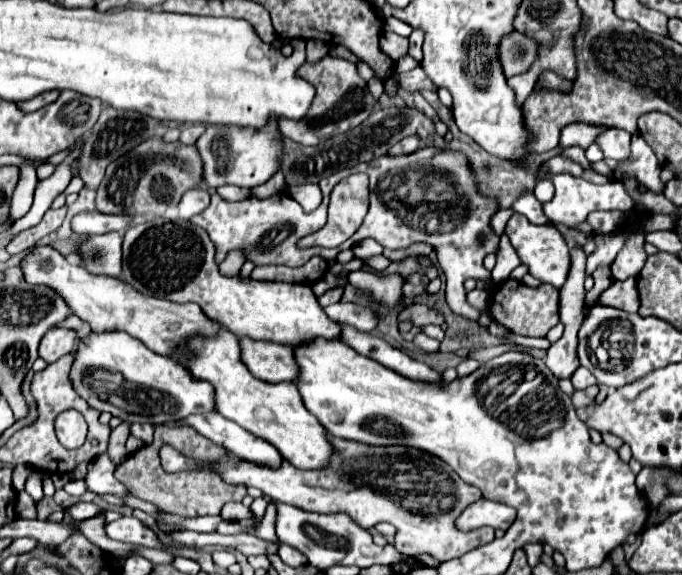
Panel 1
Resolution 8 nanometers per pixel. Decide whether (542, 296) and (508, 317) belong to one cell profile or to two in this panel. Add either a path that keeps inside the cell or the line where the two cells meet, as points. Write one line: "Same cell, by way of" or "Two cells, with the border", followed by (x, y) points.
Same cell, by way of (511, 306)

